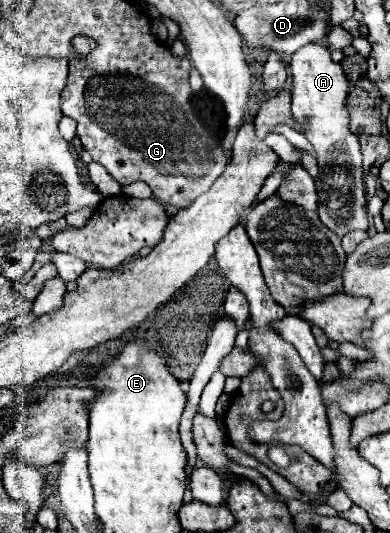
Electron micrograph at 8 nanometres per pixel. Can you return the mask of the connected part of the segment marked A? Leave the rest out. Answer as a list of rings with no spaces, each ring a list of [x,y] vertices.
[[[306,44],[298,52],[292,54],[290,58],[290,74],[292,74],[292,116],[296,118],[298,124],[306,130],[306,138],[318,152],[318,166],[320,166],[320,176],[316,180],[316,190],[318,190],[318,214],[322,222],[332,228],[340,238],[348,230],[366,230],[368,220],[364,214],[366,198],[364,198],[364,182],[362,182],[362,154],[360,154],[360,144],[358,138],[348,130],[348,112],[344,108],[344,100],[348,94],[348,80],[340,64],[336,64],[330,58],[330,50],[322,44]]]

